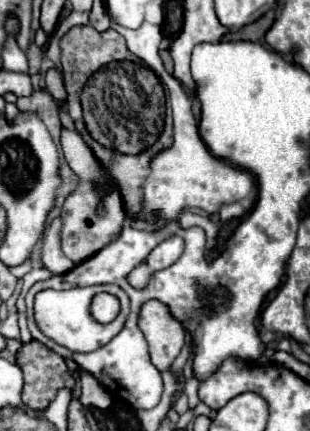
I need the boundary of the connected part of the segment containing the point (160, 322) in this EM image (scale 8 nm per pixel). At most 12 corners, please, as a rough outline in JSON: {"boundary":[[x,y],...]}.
{"boundary":[[160,301],[140,307],[138,327],[158,371],[184,345],[182,325]]}

